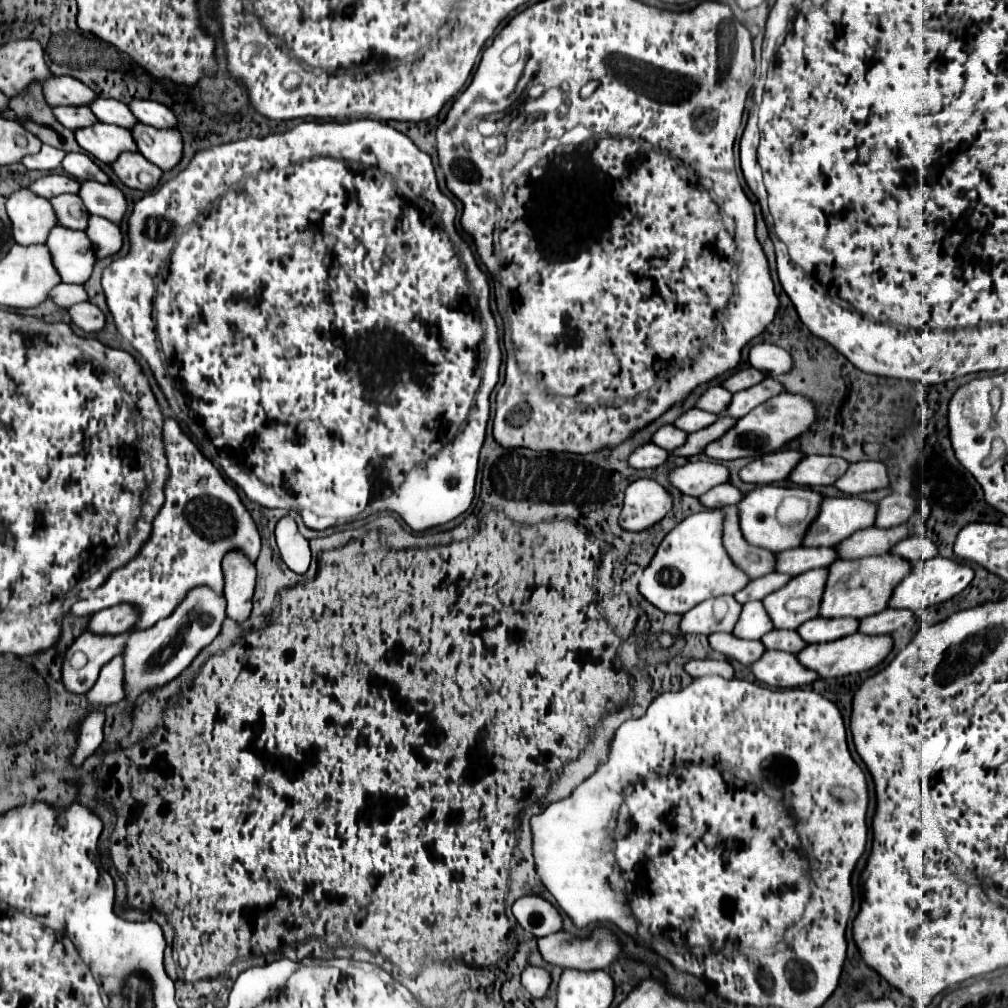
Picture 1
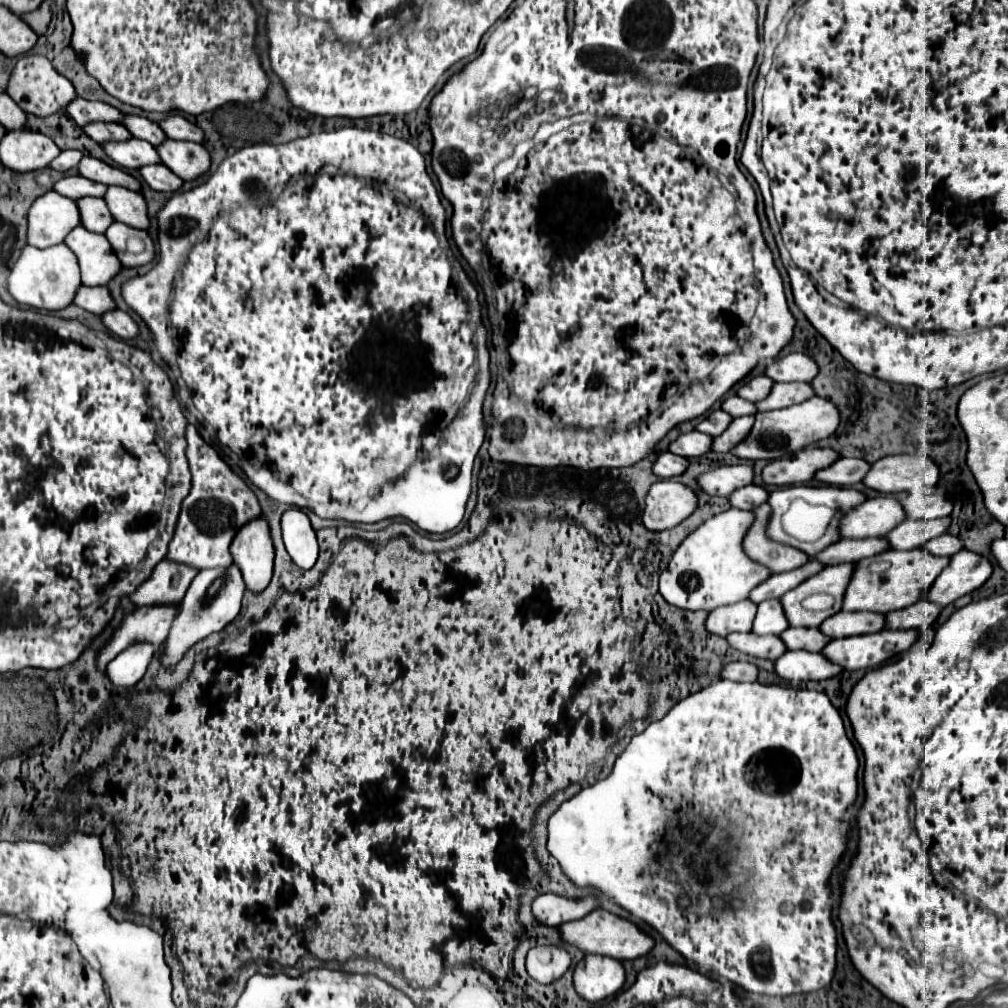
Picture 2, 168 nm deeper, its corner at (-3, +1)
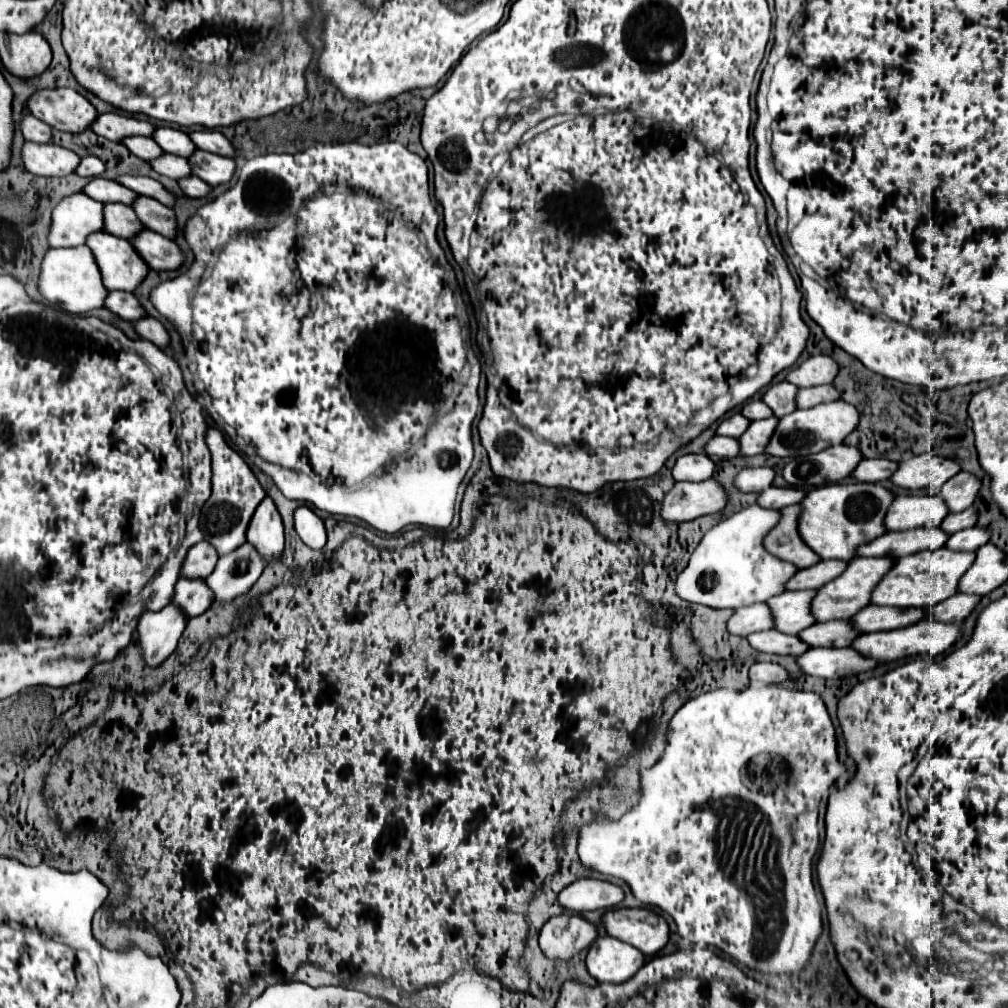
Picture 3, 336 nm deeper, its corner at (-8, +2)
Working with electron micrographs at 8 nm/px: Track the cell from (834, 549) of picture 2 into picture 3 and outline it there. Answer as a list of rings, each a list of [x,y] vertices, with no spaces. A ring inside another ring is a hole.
[[[918,527],[918,529],[908,529],[908,531],[888,531],[886,535],[878,537],[872,543],[866,543],[858,549],[860,557],[894,557],[898,559],[900,555],[910,555],[916,551],[936,551],[946,545],[948,533],[940,529],[928,529],[928,527]]]

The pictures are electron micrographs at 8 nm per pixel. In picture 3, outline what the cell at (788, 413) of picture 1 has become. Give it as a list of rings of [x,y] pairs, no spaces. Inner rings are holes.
[[[842,399],[832,403],[822,403],[812,409],[798,409],[792,415],[780,419],[772,435],[772,441],[766,447],[766,453],[774,457],[800,457],[800,455],[820,453],[830,445],[840,445],[856,429],[858,421],[860,421],[860,413],[856,411],[856,407],[844,403]]]

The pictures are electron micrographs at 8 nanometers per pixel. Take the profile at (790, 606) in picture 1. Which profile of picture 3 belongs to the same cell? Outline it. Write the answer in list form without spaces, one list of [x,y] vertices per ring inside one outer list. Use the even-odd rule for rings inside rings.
[[[858,557],[848,563],[848,569],[836,577],[834,581],[826,583],[818,589],[816,599],[812,601],[812,613],[816,621],[830,621],[830,619],[850,619],[860,609],[868,605],[868,599],[872,597],[872,587],[880,583],[880,575],[892,567],[892,557]]]

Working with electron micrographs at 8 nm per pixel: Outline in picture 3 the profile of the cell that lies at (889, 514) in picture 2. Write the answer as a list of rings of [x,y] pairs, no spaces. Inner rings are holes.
[[[902,495],[896,497],[886,515],[888,531],[904,531],[916,527],[940,527],[948,515],[948,507],[940,495]]]

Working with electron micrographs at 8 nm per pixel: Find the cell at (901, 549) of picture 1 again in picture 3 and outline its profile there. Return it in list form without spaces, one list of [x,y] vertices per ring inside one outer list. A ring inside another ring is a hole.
[[[972,527],[972,529],[964,529],[950,535],[946,547],[952,551],[976,551],[982,545],[986,545],[990,537],[992,535],[988,535],[988,531],[984,531],[982,527]]]

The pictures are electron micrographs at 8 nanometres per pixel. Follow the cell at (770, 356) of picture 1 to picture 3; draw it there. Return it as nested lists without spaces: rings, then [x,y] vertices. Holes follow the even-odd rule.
[[[814,355],[806,359],[802,365],[788,373],[788,381],[796,387],[814,387],[832,383],[838,375],[838,363],[828,355]]]

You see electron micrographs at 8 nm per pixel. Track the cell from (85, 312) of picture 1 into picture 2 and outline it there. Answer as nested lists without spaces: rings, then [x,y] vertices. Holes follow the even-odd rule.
[[[111,310],[107,314],[101,314],[101,322],[105,324],[105,328],[123,338],[123,340],[129,340],[129,338],[135,338],[137,336],[137,324],[131,320],[131,316],[127,312],[121,312],[121,310]]]

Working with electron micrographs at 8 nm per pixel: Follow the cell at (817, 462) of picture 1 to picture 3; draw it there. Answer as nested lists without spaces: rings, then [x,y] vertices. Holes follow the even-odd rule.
[[[864,459],[854,469],[854,477],[864,483],[880,483],[892,477],[892,471],[896,471],[896,461],[888,459]]]

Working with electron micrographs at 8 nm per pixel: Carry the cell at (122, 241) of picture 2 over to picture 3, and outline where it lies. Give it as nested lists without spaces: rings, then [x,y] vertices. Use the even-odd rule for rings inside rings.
[[[150,229],[136,235],[132,245],[154,271],[176,271],[184,263],[182,249],[172,239],[160,237],[160,233]]]

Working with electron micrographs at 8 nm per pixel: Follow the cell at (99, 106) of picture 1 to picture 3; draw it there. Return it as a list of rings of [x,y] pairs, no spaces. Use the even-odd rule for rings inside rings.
[[[158,127],[154,131],[154,141],[168,153],[172,155],[184,155],[188,159],[188,155],[192,155],[192,151],[196,149],[196,145],[192,143],[192,139],[180,131],[180,129],[170,129],[170,127]]]

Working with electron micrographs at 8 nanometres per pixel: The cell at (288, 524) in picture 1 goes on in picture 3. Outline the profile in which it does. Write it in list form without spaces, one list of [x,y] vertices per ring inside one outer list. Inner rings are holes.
[[[306,505],[298,507],[294,513],[294,523],[300,539],[310,547],[310,549],[322,549],[326,545],[326,529],[324,521]]]

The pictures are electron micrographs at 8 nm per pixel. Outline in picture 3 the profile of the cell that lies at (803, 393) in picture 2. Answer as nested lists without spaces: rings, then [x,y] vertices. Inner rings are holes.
[[[818,385],[818,387],[808,387],[808,389],[798,389],[796,403],[800,409],[808,409],[820,403],[830,403],[840,399],[840,393],[832,385]]]

